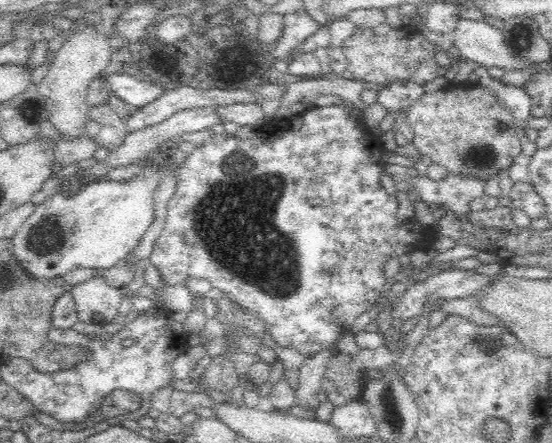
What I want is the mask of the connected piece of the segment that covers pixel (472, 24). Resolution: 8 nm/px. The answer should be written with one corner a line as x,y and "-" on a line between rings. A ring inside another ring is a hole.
460,18
452,38
460,61
473,61
485,68
501,67
506,71
523,69
532,64
511,55
501,30
488,20

